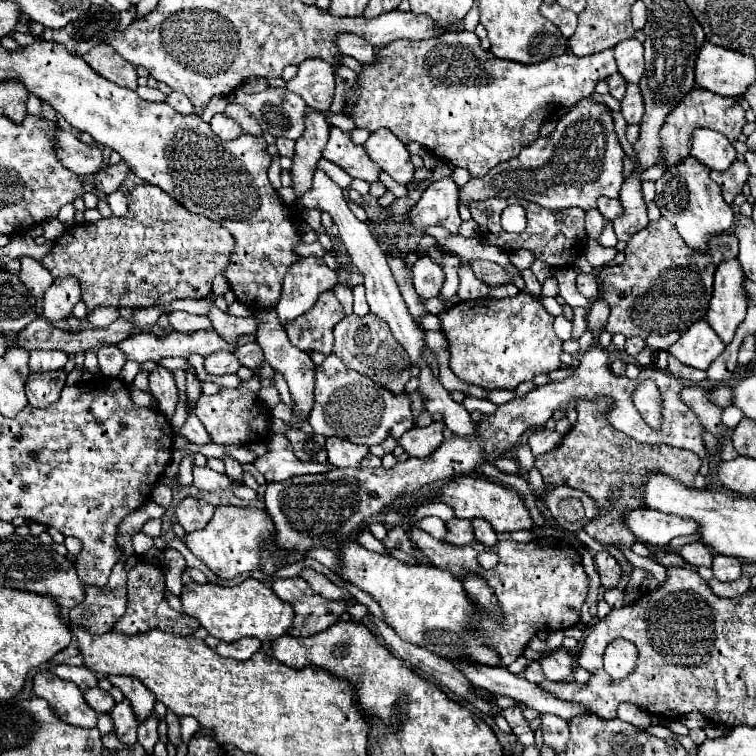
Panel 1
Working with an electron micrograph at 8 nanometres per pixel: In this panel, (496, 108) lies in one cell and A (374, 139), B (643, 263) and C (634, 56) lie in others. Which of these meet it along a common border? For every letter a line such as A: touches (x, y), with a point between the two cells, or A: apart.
A: touches (390, 131)
B: apart
C: touches (615, 60)

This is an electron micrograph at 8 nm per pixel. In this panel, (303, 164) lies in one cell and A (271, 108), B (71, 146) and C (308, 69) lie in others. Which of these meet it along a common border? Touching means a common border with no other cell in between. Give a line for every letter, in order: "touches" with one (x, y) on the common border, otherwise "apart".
A: touches (304, 126)
B: apart
C: touches (315, 109)

